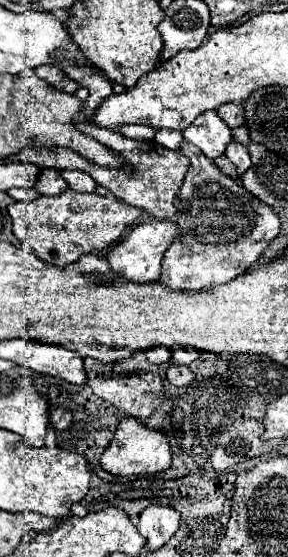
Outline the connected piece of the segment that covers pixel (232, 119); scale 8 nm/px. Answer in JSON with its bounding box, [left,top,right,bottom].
[217,103,245,127]

